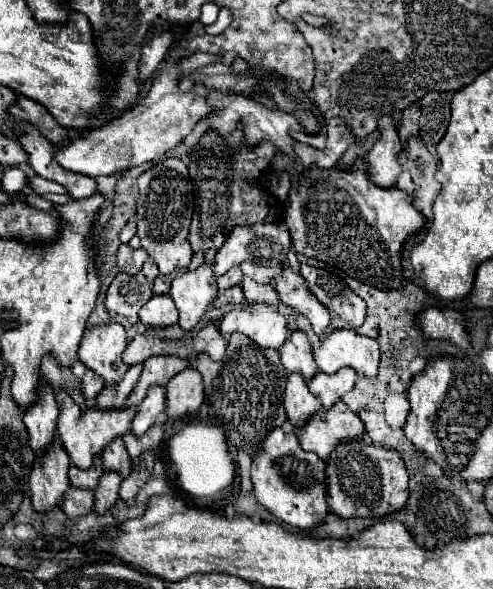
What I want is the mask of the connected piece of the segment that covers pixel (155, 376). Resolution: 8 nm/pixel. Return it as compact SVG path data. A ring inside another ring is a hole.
M153 356L143 364L143 372L139 376L137 386L127 398L127 406L139 406L149 390L149 386L167 386L167 382L185 370L189 362L179 360L179 358L169 358L169 356Z

